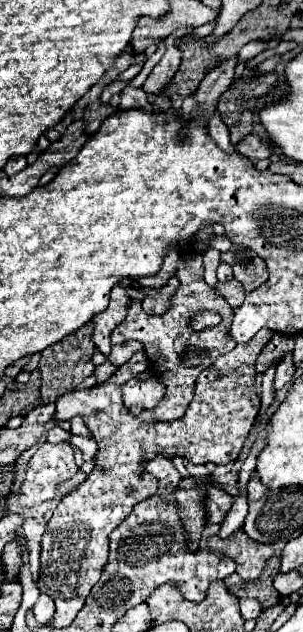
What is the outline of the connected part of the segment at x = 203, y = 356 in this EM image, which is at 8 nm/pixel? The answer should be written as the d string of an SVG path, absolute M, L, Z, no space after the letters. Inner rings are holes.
M199 253L181 257L179 267L177 267L177 279L179 279L179 289L171 297L171 305L163 315L151 315L143 311L141 301L131 301L127 309L127 317L111 333L111 343L125 343L129 339L141 341L147 353L147 359L149 359L151 375L157 377L167 387L165 397L159 401L157 407L153 407L155 421L181 419L187 411L187 405L193 399L193 383L197 375L203 369L207 369L219 355L231 351L237 345L233 337L229 335L229 327L233 321L233 309L223 297L219 297L213 291L213 287L205 283L203 261ZM201 311L221 313L221 325L215 325L213 329L205 329L201 333L193 333L193 329L189 329L189 317Z

